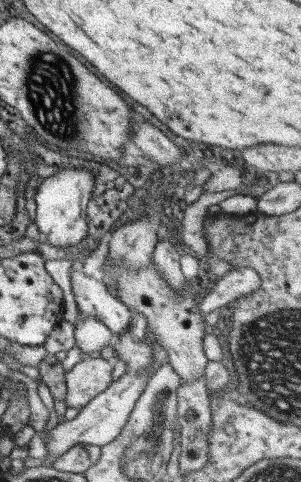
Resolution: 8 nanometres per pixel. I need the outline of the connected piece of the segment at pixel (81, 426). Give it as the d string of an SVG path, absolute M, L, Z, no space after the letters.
M155 339L151 345L151 362L139 374L124 373L118 379L109 382L109 386L98 393L96 397L90 399L86 405L83 405L73 419L57 424L50 430L48 442L45 443L48 451L48 459L43 459L45 466L48 462L52 465L56 458L60 457L76 443L98 445L101 448L114 440L127 422L129 413L132 411L136 400L144 391L147 379L165 363L167 363L166 352L162 349L160 342Z

